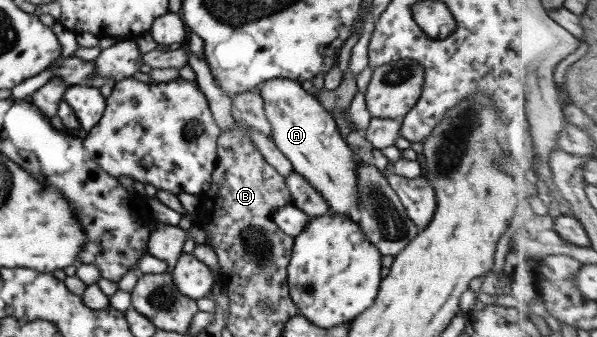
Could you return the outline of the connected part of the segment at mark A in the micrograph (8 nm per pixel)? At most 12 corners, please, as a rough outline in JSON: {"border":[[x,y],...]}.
{"border":[[259,84],[269,136],[327,203],[356,221],[357,156],[312,94]]}

